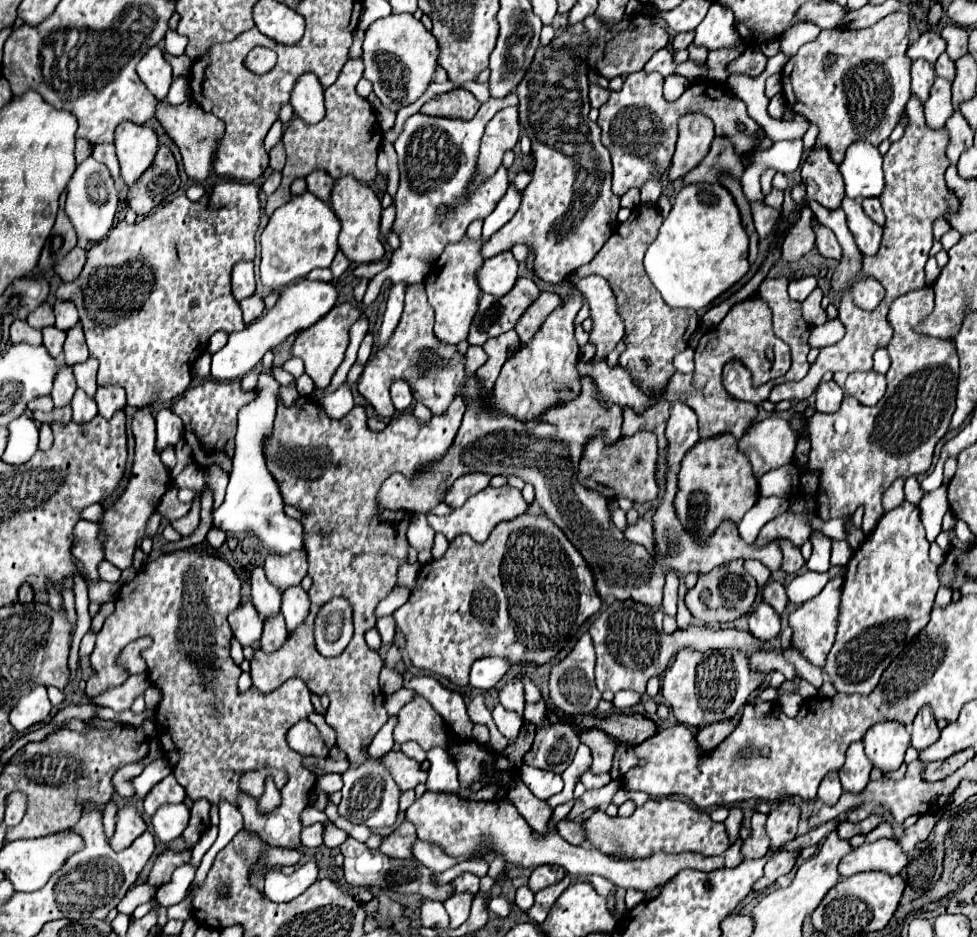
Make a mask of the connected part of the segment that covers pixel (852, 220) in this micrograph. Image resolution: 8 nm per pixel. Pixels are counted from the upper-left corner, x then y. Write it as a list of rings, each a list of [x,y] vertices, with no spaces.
[[[845,197],[842,201],[841,208],[847,214],[847,226],[853,232],[855,244],[863,256],[877,254],[877,248],[881,246],[881,236],[883,228],[877,226],[861,208],[859,202],[849,200]]]

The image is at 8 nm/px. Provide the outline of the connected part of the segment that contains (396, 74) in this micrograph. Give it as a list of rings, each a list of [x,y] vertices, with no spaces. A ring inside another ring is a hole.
[[[389,14],[375,20],[363,38],[363,62],[365,78],[371,80],[373,92],[391,110],[399,110],[413,104],[433,82],[433,72],[437,68],[437,40],[425,30],[425,26],[415,20],[413,14]]]

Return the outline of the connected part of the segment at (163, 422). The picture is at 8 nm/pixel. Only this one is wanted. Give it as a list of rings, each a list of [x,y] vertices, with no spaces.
[[[159,410],[157,414],[157,440],[155,440],[155,450],[161,454],[165,448],[175,446],[181,440],[183,424],[177,414],[171,414],[169,410]]]

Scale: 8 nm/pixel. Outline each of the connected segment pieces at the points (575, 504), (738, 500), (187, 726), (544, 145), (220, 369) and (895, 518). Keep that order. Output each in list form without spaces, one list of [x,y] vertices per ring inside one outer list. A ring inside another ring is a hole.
[[[513,330],[483,344],[483,350],[489,360],[477,372],[477,378],[481,382],[481,394],[469,402],[461,428],[447,454],[443,454],[441,460],[435,460],[433,464],[417,470],[413,476],[389,476],[377,492],[377,506],[381,510],[385,508],[425,514],[429,508],[437,506],[443,500],[445,488],[463,474],[483,472],[489,476],[519,476],[527,484],[533,484],[535,496],[545,516],[553,520],[571,540],[571,544],[581,552],[593,572],[595,590],[601,598],[613,596],[617,600],[633,600],[651,608],[659,608],[665,584],[663,570],[659,568],[659,564],[655,564],[655,558],[643,546],[611,538],[611,522],[605,496],[591,492],[577,482],[579,462],[585,444],[599,432],[605,438],[605,444],[613,444],[621,436],[621,408],[603,408],[595,398],[597,392],[591,378],[583,378],[583,388],[575,402],[569,402],[561,408],[549,408],[539,418],[519,422],[517,418],[491,410],[489,394],[501,372],[501,366],[505,364],[505,352],[509,344],[519,346],[519,338]]]
[[[721,434],[709,440],[699,440],[681,462],[679,492],[675,496],[677,516],[685,530],[697,538],[709,538],[713,528],[721,520],[731,518],[735,524],[741,522],[747,510],[759,500],[757,478],[753,476],[749,458],[739,450],[737,440],[731,434]]]
[[[207,548],[197,550],[181,550],[171,554],[161,554],[157,560],[151,560],[143,566],[137,576],[121,586],[119,596],[115,598],[115,610],[105,618],[101,632],[97,634],[95,650],[91,654],[91,668],[95,676],[86,682],[85,693],[93,698],[110,687],[116,687],[126,680],[126,669],[117,663],[120,652],[129,642],[151,636],[153,644],[143,652],[143,658],[149,666],[149,680],[161,690],[163,700],[157,706],[157,732],[161,734],[161,746],[165,758],[169,760],[177,782],[185,788],[191,800],[205,798],[211,804],[225,798],[243,814],[243,830],[255,832],[263,844],[281,846],[281,848],[299,848],[301,834],[301,810],[309,804],[309,794],[317,776],[303,768],[303,756],[293,752],[287,744],[287,730],[299,720],[307,718],[313,712],[311,692],[307,690],[303,680],[287,680],[281,688],[271,694],[259,692],[251,686],[247,692],[237,690],[237,680],[241,676],[241,668],[229,658],[229,642],[233,638],[227,614],[239,606],[239,590],[241,582],[235,576],[233,568],[225,564],[221,558],[211,554]],[[259,768],[281,768],[289,774],[289,782],[281,790],[281,806],[271,814],[261,816],[257,812],[257,800],[239,792],[239,778],[247,770]]]
[[[563,32],[549,46],[537,48],[525,80],[517,86],[519,122],[531,138],[537,164],[531,182],[523,190],[519,210],[483,244],[483,258],[511,250],[517,242],[529,244],[535,250],[535,274],[557,284],[579,266],[589,264],[607,242],[609,222],[619,212],[619,196],[611,190],[609,150],[601,144],[599,126],[589,120],[587,92],[585,40]]]
[[[305,278],[305,280],[299,280],[291,286],[287,286],[285,290],[281,290],[277,304],[265,316],[251,322],[241,332],[229,334],[227,346],[213,354],[211,378],[215,378],[215,380],[235,380],[235,378],[245,376],[249,370],[253,370],[253,366],[257,362],[261,362],[261,358],[267,350],[275,348],[277,344],[287,340],[291,334],[301,332],[301,330],[309,328],[311,324],[315,324],[319,318],[323,318],[337,304],[337,300],[339,300],[339,294],[337,294],[337,288],[333,284],[311,282],[311,280]]]
[[[903,502],[883,514],[875,532],[865,538],[865,544],[849,560],[837,638],[823,668],[837,692],[873,692],[893,658],[897,658],[907,642],[927,626],[939,590],[937,566],[929,560],[927,552],[929,542],[925,540],[919,506]]]

